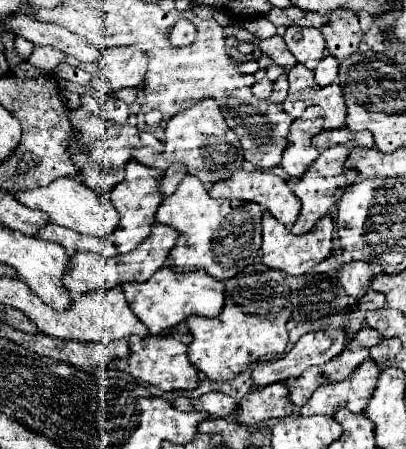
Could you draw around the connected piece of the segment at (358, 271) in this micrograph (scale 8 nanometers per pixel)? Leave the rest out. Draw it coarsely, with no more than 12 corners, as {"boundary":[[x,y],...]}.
{"boundary":[[351,261],[337,273],[347,295],[359,299],[381,265]]}

